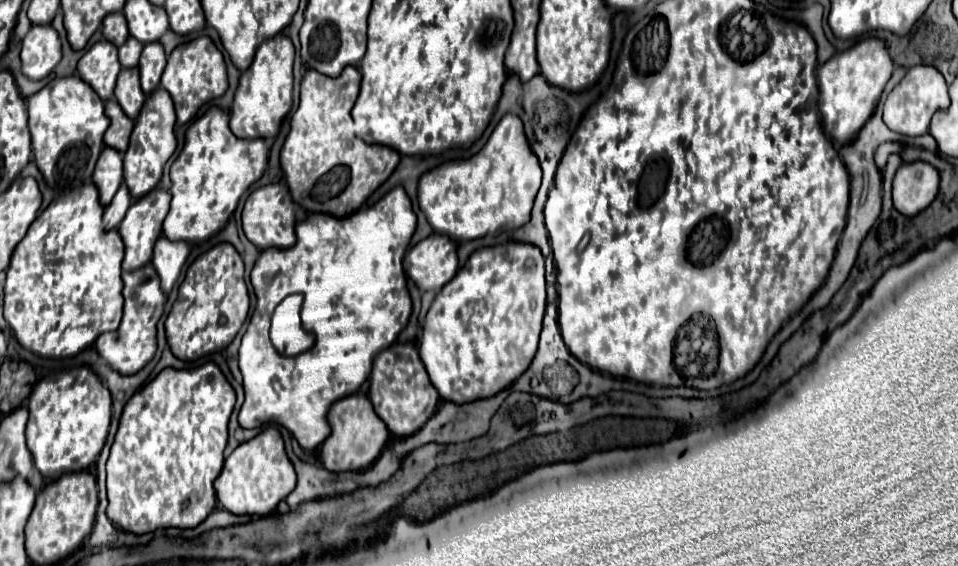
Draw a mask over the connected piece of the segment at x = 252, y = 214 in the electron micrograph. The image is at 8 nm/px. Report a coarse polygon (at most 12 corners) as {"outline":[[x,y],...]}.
{"outline":[[286,184],[254,190],[242,210],[246,238],[290,248],[294,202]]}

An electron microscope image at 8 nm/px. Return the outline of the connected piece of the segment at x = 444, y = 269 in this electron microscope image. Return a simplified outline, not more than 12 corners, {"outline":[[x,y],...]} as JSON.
{"outline":[[424,238],[404,256],[422,292],[438,292],[458,272],[456,242]]}

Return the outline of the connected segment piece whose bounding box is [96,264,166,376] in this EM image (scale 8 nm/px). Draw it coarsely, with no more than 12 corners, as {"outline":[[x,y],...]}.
{"outline":[[152,264],[122,272],[124,318],[96,350],[118,374],[156,354],[166,296]]}

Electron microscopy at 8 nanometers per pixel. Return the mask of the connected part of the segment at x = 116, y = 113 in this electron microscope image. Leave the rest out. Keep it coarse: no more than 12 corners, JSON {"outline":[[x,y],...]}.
{"outline":[[116,100],[106,102],[106,146],[126,152],[134,122]]}

